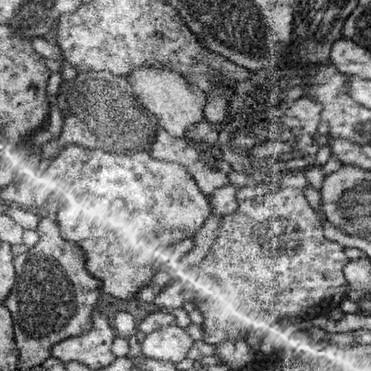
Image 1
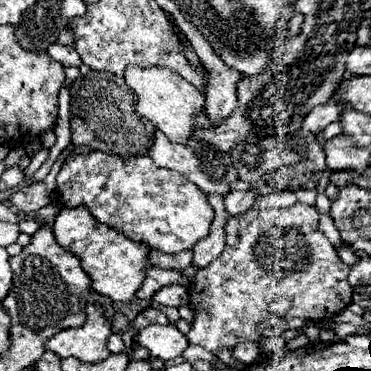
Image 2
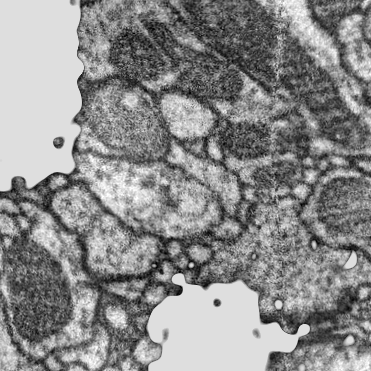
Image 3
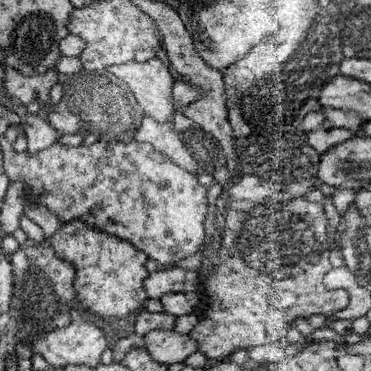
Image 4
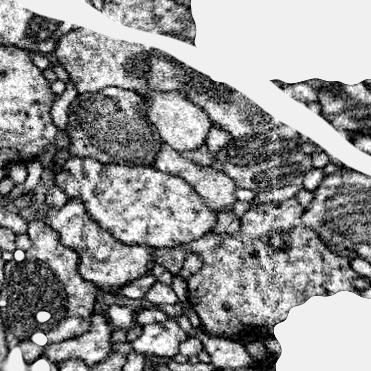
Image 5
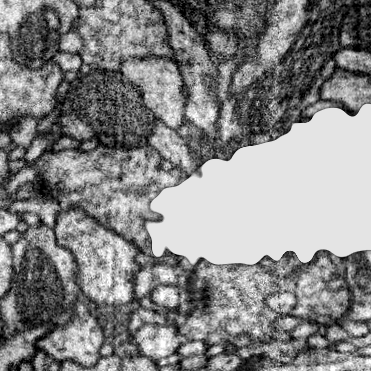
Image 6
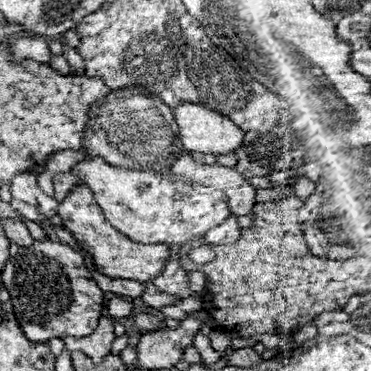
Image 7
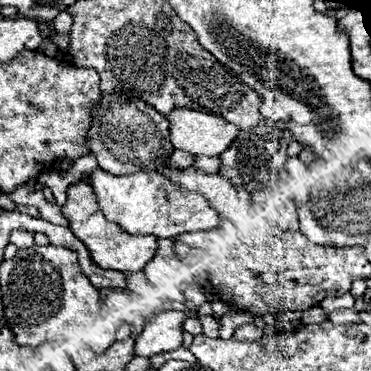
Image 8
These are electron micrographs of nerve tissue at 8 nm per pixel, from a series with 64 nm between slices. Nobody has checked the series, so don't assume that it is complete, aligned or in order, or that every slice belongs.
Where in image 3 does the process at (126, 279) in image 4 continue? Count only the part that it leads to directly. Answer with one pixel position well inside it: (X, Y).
(111, 251)

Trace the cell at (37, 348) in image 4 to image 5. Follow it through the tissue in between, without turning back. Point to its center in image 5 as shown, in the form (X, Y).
(93, 346)

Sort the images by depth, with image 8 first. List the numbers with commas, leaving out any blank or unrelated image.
8, 7, 3, 5, 1, 2, 6, 4

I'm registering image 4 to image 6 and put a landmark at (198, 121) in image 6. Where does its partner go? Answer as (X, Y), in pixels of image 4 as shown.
(200, 119)

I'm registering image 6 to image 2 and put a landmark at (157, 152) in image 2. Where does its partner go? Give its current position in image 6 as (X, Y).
(161, 145)

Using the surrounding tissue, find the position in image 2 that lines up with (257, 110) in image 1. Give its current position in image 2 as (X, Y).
(265, 120)

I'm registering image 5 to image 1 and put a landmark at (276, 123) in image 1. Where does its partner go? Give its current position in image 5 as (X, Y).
(276, 137)

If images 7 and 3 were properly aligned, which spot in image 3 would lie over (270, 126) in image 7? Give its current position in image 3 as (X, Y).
(254, 121)

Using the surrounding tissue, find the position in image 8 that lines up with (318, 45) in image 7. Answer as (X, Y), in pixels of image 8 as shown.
(314, 51)

